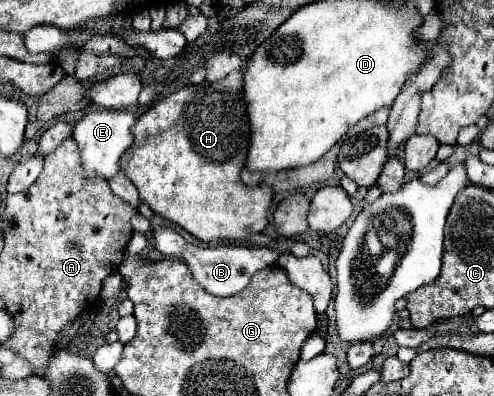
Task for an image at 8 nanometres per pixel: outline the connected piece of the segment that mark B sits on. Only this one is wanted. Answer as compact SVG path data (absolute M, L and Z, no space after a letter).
M136 213L132 219L132 229L138 233L150 233L154 247L170 257L180 257L184 259L184 263L188 265L192 277L212 295L220 295L220 297L228 297L228 295L236 295L240 293L252 279L252 275L256 271L260 271L262 267L268 265L276 265L276 257L280 255L278 251L270 249L270 247L246 247L246 245L216 245L216 247L198 247L198 245L190 245L182 239L182 235L178 235L174 229L162 227L162 229L152 229L150 221L144 219L140 213Z

